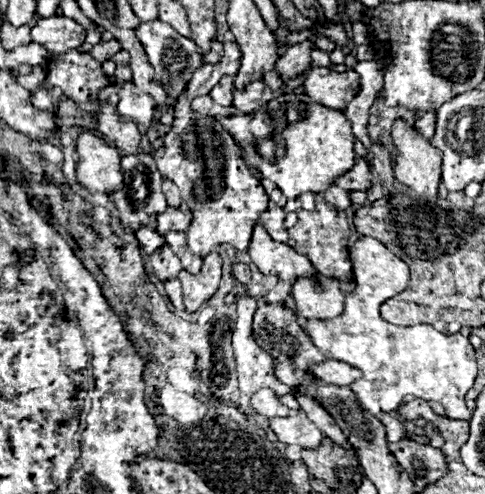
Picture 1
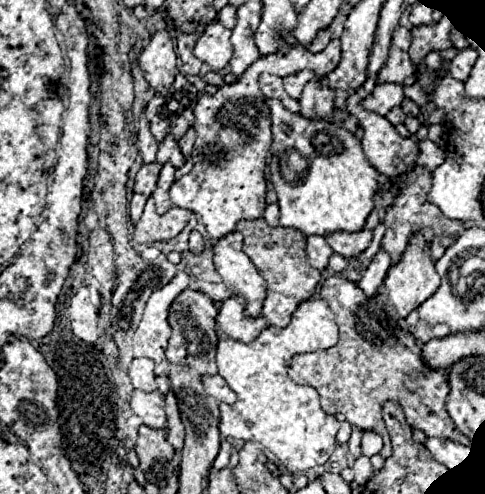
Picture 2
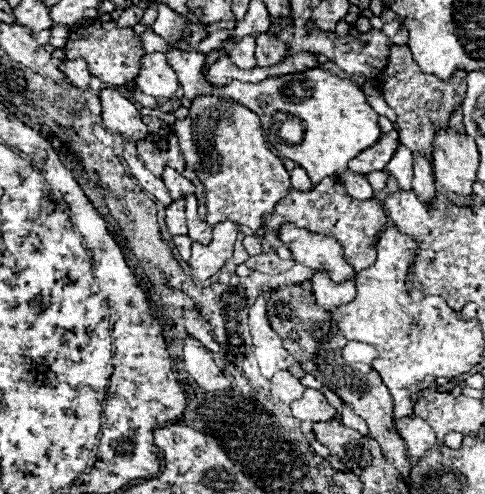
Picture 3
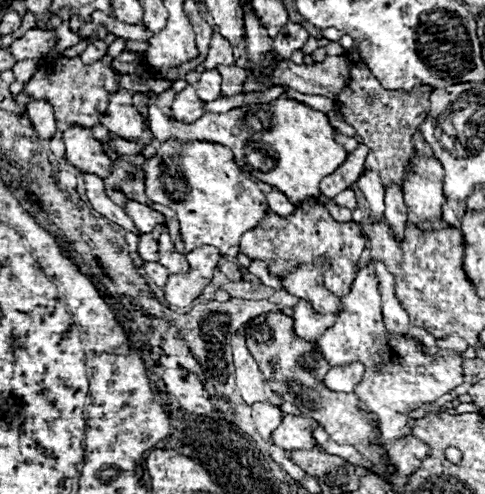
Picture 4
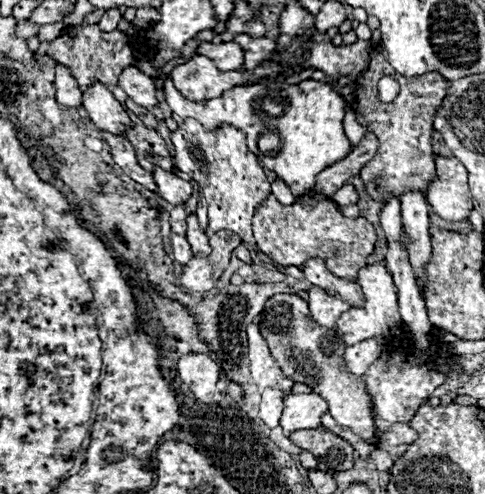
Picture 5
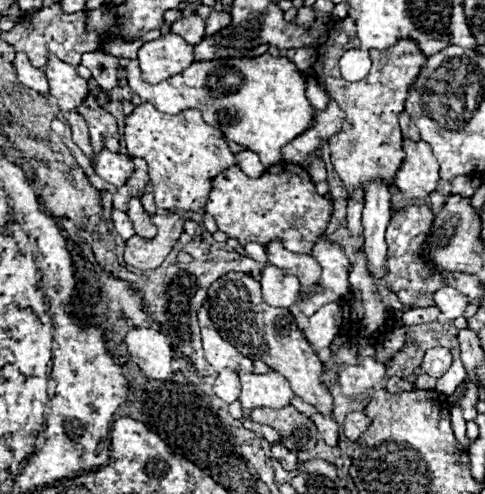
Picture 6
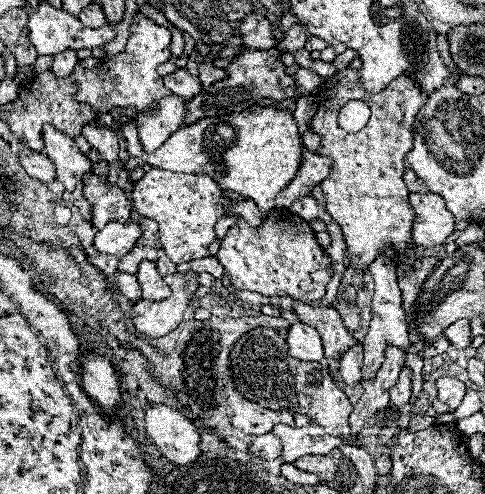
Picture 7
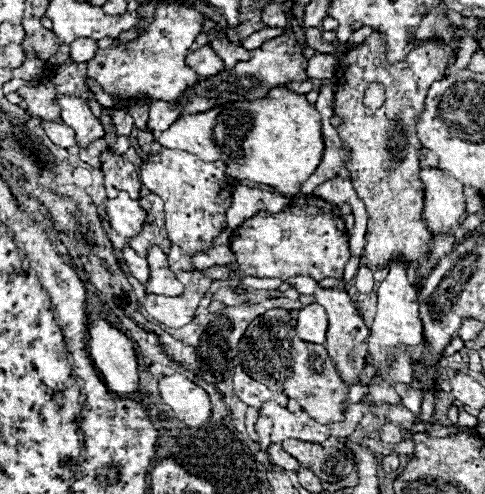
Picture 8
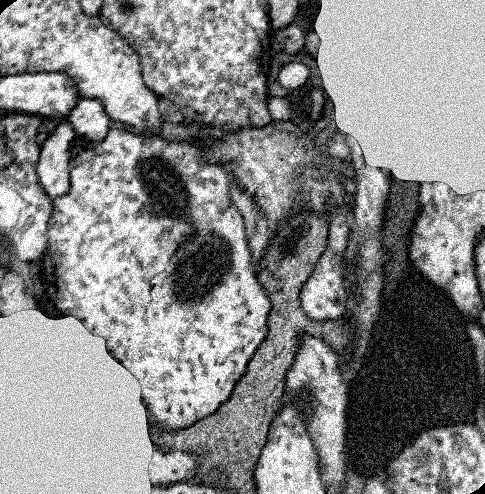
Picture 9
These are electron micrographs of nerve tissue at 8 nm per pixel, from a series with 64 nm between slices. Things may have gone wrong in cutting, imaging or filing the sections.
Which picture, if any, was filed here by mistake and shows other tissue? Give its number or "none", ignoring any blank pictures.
9

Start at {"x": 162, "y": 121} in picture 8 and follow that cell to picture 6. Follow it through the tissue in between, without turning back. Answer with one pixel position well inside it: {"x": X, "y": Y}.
{"x": 160, "y": 59}

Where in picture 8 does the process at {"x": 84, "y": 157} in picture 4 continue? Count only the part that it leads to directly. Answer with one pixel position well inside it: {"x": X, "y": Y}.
{"x": 76, "y": 114}

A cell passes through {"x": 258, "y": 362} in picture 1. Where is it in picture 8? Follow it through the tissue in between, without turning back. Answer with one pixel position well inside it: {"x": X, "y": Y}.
{"x": 256, "y": 395}

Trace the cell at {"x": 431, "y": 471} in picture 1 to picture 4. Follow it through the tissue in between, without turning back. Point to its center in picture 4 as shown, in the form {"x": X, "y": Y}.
{"x": 407, "y": 452}

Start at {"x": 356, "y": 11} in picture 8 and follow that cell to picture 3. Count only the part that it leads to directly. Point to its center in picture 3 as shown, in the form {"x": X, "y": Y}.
{"x": 458, "y": 19}

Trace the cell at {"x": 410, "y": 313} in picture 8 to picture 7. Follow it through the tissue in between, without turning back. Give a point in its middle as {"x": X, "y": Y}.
{"x": 388, "y": 326}

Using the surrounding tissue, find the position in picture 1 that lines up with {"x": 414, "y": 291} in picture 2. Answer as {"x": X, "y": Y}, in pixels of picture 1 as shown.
{"x": 428, "y": 178}

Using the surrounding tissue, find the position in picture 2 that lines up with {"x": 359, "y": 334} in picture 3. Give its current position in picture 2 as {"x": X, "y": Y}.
{"x": 230, "y": 375}

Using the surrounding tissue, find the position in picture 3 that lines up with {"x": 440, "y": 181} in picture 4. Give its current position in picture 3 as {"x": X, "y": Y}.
{"x": 476, "y": 168}

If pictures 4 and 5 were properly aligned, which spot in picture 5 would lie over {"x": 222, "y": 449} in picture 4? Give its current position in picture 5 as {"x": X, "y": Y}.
{"x": 231, "y": 437}

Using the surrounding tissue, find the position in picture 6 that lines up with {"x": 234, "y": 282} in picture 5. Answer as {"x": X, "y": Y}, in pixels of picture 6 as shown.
{"x": 184, "y": 260}

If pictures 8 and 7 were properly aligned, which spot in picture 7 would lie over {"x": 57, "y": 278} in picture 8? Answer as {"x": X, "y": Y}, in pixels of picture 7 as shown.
{"x": 35, "y": 312}

